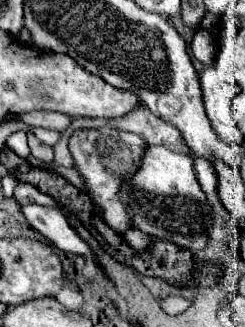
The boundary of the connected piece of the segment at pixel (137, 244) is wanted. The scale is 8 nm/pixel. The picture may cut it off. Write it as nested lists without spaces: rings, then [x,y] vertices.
[[[131,228],[123,234],[123,240],[135,250],[135,252],[145,252],[153,246],[153,238],[149,238],[145,232],[137,230],[137,228]]]

